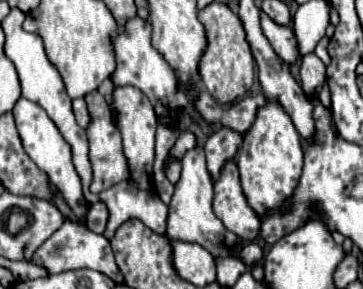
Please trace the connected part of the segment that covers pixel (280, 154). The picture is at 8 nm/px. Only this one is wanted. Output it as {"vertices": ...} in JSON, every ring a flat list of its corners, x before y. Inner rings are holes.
{"vertices":[[268,102,258,110,258,116,252,128,244,134,244,144,236,156,242,190,256,216,264,218,270,210,288,208,302,174,302,160,302,142,292,120,276,102]]}

